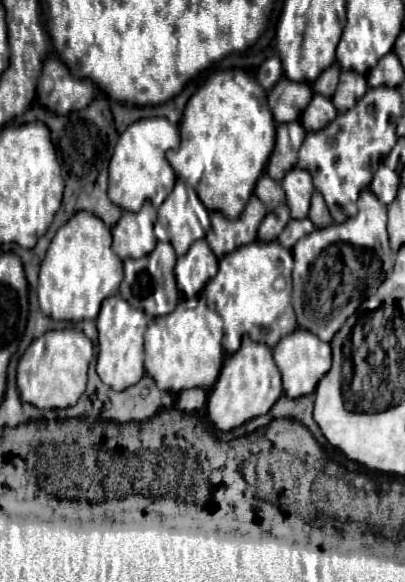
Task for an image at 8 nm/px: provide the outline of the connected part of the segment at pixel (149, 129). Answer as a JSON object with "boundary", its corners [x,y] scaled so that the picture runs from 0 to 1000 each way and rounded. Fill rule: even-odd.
{"boundary":[[[407,201],[343,204],[319,215],[294,232],[279,270],[269,277],[269,342],[309,363],[343,363],[363,342],[393,356],[432,318],[432,294],[407,273],[407,263],[422,253],[442,253],[442,222]]]}

